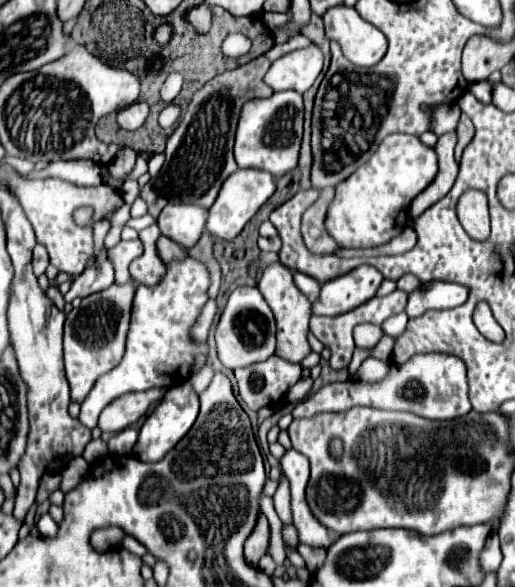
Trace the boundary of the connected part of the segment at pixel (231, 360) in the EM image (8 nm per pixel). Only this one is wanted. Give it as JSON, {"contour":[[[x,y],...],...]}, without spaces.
{"contour":[[[237,287],[229,295],[215,327],[215,345],[219,361],[231,371],[265,361],[275,353],[275,319],[257,287]]]}

